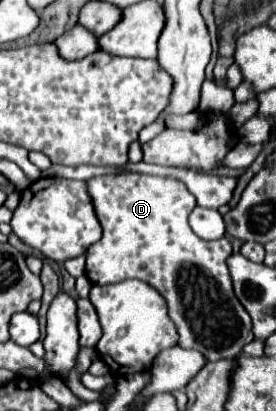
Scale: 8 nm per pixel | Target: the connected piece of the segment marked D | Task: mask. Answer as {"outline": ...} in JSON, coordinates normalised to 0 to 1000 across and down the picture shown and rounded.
{"outline":[[[504,421],[337,431],[315,440],[315,455],[373,552],[373,577],[315,606],[315,679],[344,693],[402,693],[453,679],[540,689],[605,732],[605,757],[641,796],[656,844],[728,854],[750,878],[866,869],[880,839],[917,830],[917,805],[909,771],[866,727],[851,727],[837,698],[837,669],[815,640],[837,620],[837,591],[822,582],[736,586],[692,562],[678,528],[707,504],[707,479],[678,465],[678,455],[620,431],[547,431]]]}

